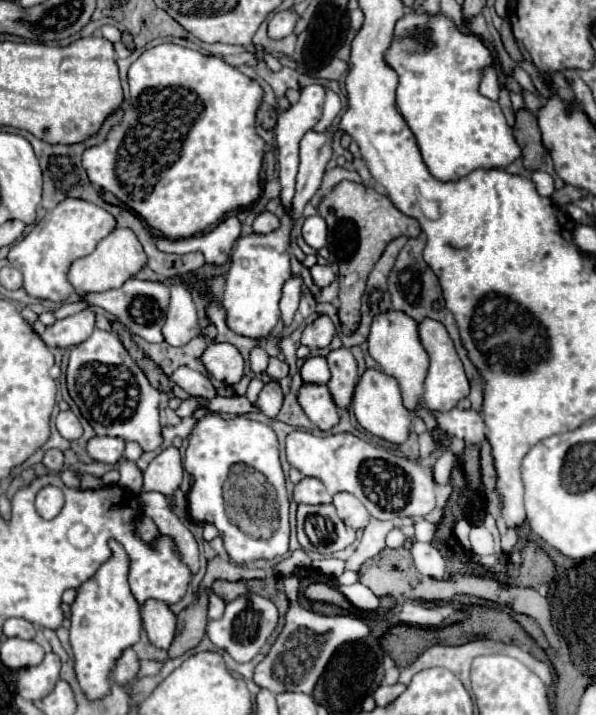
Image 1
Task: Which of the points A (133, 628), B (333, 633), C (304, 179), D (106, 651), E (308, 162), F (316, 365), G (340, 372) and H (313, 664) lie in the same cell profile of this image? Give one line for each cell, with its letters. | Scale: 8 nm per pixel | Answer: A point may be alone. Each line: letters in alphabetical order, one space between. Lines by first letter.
A D
B H
C E
F
G

